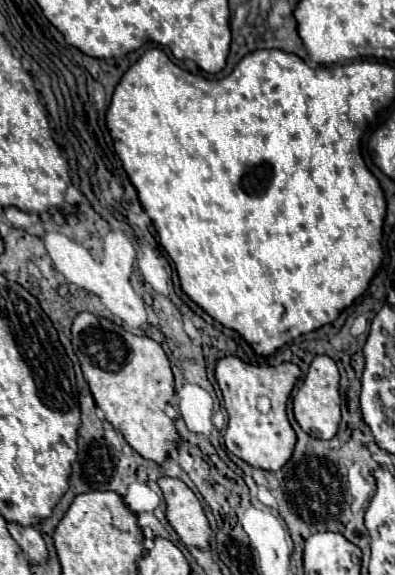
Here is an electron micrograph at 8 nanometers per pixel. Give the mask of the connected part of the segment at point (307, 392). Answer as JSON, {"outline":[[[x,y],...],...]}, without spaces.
{"outline":[[[317,355],[309,367],[309,373],[293,397],[293,413],[301,429],[319,439],[335,437],[341,423],[341,395],[339,395],[339,369],[327,355]]]}

